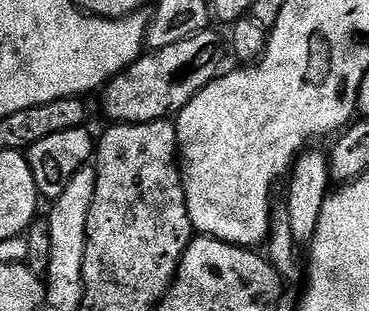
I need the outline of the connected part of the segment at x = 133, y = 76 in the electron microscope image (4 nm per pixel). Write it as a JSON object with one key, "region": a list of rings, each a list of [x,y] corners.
{"region":[[[207,30],[149,54],[139,56],[135,64],[105,85],[106,97],[102,100],[102,108],[110,122],[147,124],[173,117],[200,89],[219,75],[222,40],[214,30]]]}

